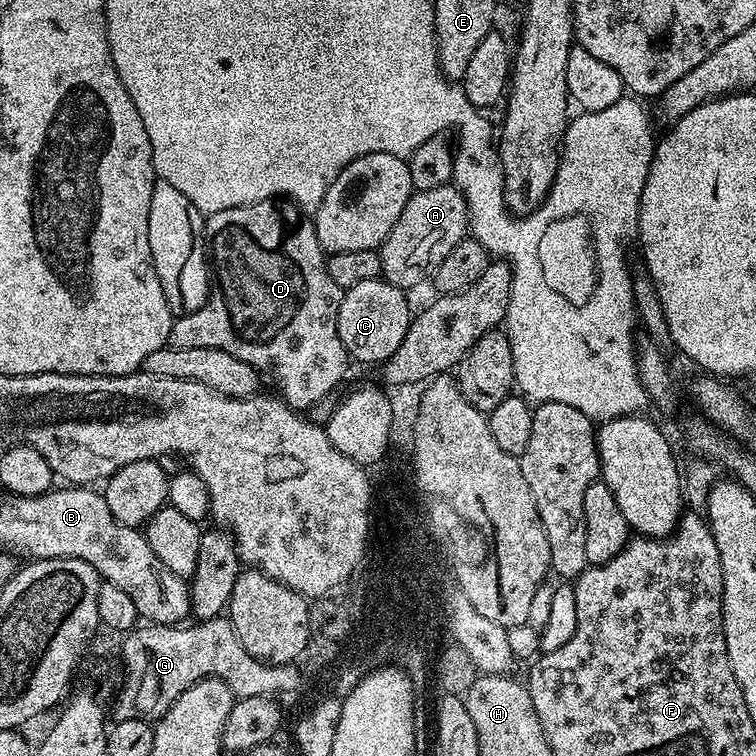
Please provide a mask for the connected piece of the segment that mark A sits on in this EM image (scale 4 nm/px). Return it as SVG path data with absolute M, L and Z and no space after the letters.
M454 184L438 186L433 190L413 191L402 214L398 216L394 229L390 230L378 249L383 279L405 290L429 279L450 250L467 237L469 228L468 207L464 195Z

